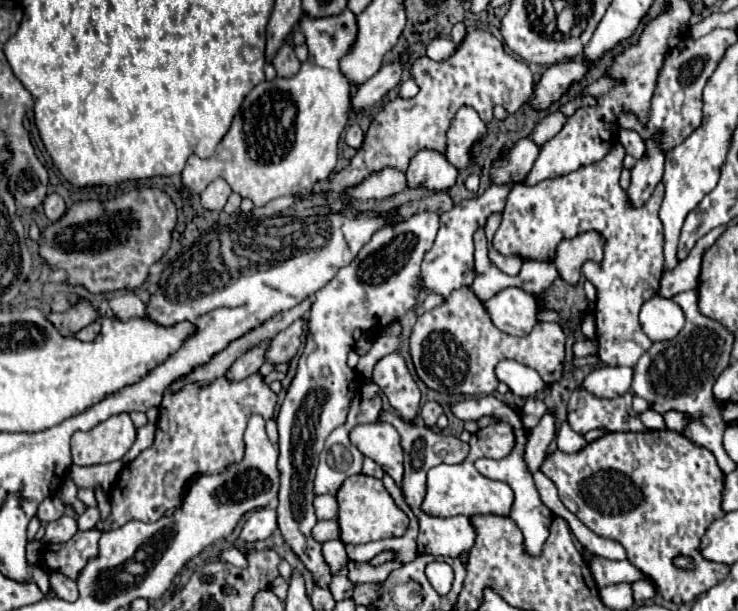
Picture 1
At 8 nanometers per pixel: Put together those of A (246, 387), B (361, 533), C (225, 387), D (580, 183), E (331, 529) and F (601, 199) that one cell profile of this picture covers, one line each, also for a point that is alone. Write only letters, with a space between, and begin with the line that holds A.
A C
B
D F
E

